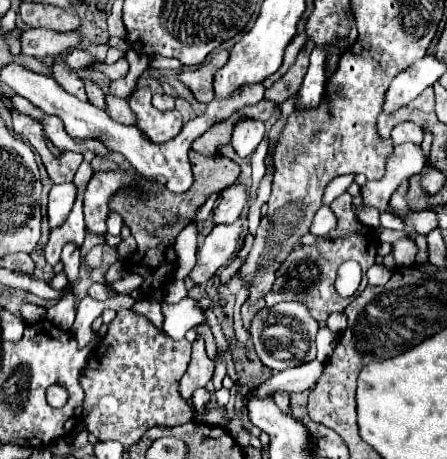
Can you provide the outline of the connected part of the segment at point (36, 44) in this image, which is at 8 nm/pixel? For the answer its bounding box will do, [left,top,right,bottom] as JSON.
[21,28,79,58]

